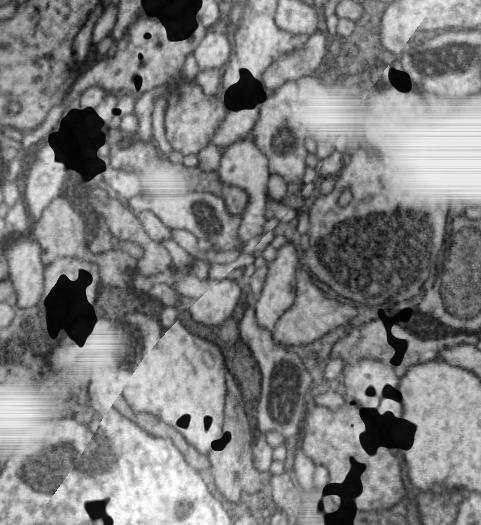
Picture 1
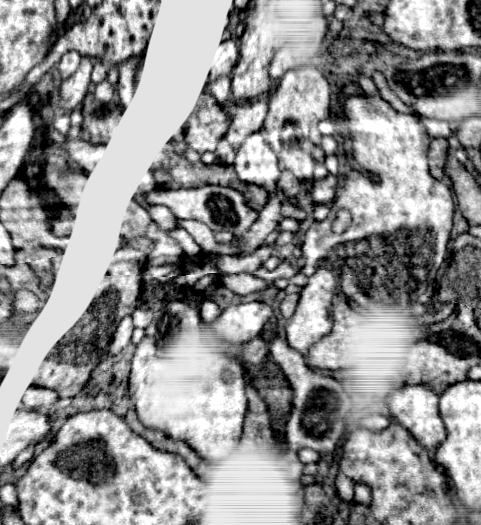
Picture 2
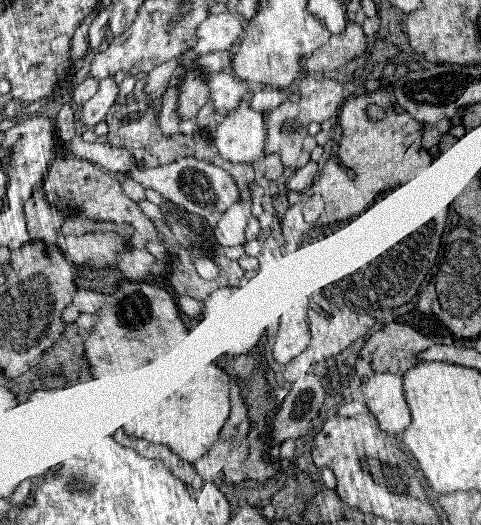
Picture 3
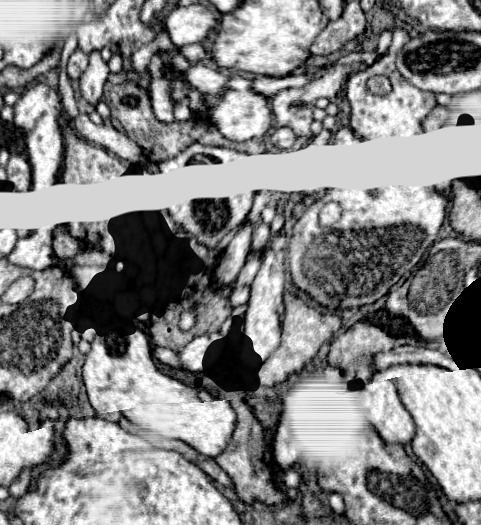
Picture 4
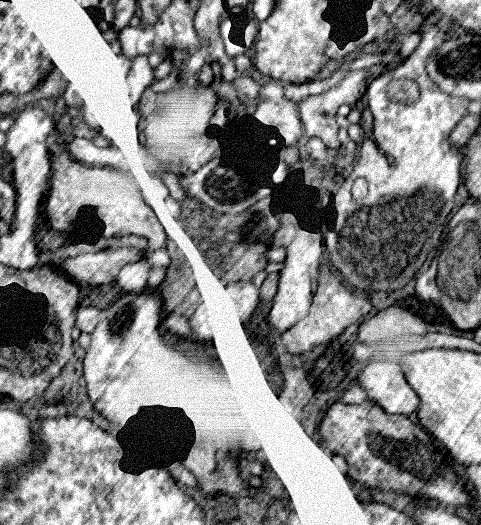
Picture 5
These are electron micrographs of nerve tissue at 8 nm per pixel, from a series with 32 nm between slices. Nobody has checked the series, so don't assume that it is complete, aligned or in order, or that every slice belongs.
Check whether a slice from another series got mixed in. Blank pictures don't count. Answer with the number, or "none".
none

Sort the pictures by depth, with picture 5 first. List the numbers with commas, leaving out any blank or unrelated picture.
5, 4, 3, 2, 1

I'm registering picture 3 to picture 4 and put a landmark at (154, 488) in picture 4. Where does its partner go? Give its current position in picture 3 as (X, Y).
(138, 502)

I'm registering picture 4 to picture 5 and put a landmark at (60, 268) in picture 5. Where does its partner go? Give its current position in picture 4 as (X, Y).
(70, 273)

